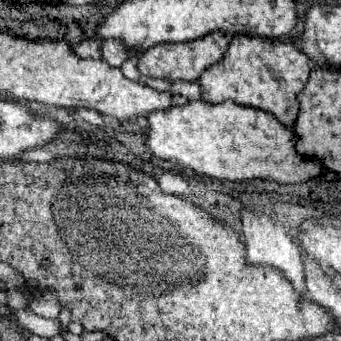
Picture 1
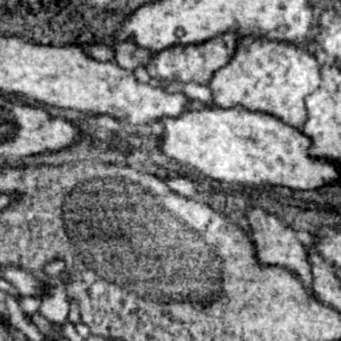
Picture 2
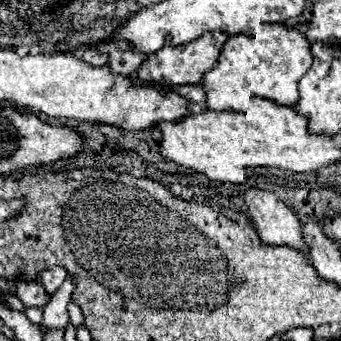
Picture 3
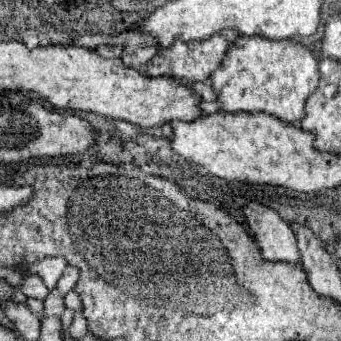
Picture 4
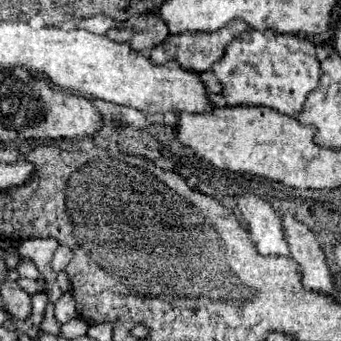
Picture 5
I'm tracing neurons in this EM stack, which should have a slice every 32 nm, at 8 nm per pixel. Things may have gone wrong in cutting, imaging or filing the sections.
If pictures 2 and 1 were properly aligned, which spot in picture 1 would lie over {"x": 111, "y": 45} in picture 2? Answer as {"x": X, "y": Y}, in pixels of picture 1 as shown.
{"x": 101, "y": 41}

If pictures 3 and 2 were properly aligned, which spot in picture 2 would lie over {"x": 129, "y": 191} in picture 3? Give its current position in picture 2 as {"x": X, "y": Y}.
{"x": 133, "y": 186}

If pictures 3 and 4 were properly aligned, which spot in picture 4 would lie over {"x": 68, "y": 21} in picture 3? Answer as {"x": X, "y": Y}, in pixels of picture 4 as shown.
{"x": 80, "y": 13}

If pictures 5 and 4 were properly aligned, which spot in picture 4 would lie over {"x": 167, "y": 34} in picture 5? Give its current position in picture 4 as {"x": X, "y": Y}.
{"x": 161, "y": 46}

